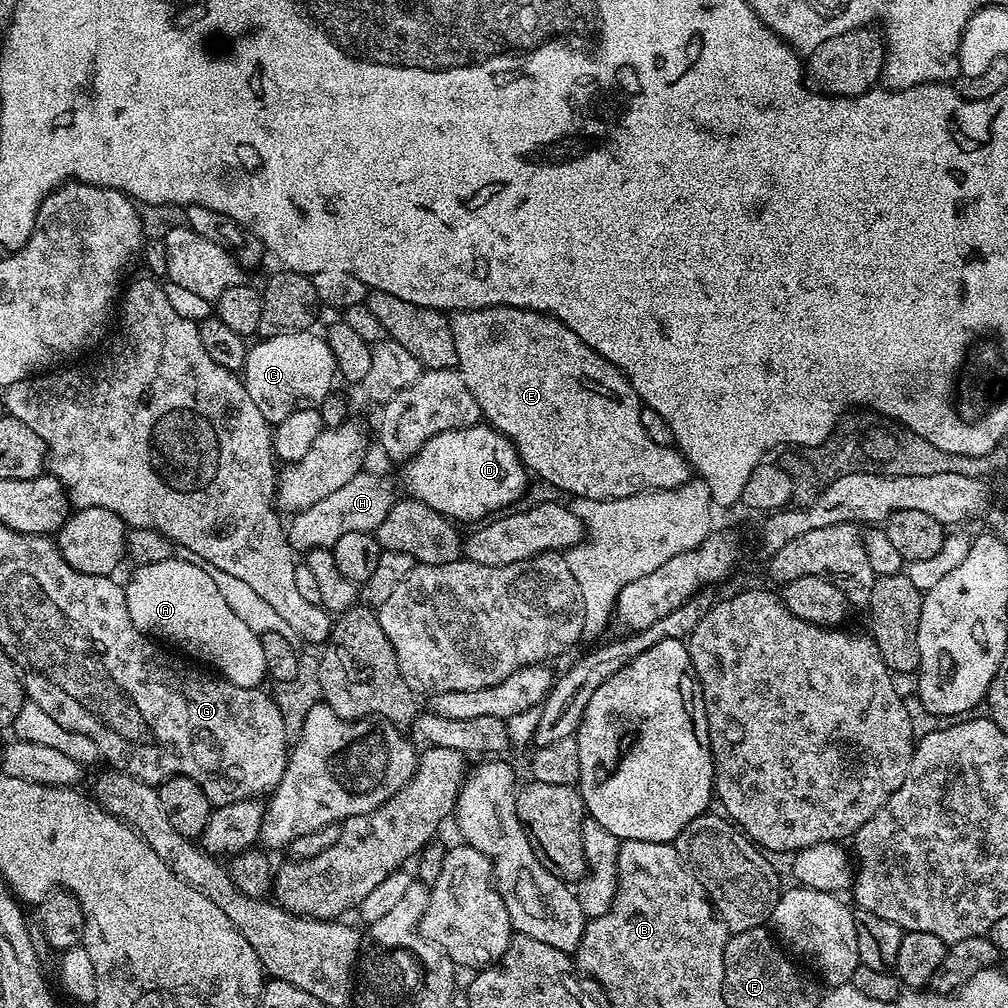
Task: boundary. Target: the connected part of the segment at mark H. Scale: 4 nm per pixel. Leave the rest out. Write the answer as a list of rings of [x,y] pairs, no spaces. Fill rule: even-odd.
[[[368,470],[361,471],[360,475],[350,478],[346,486],[341,486],[339,490],[334,490],[327,498],[322,498],[322,502],[314,502],[306,510],[295,513],[291,517],[292,525],[287,525],[286,531],[288,541],[293,549],[307,554],[312,548],[333,548],[342,538],[342,534],[351,532],[371,532],[375,533],[378,526],[390,514],[394,503],[392,492],[376,476],[371,476]]]

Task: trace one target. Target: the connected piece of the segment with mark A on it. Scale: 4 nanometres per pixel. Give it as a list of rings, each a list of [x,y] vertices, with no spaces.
[[[173,558],[166,562],[141,564],[135,569],[136,573],[126,580],[124,593],[126,594],[126,606],[130,610],[130,618],[136,629],[148,633],[153,638],[159,638],[161,641],[169,640],[169,642],[164,641],[169,645],[177,644],[177,646],[172,646],[179,649],[181,653],[189,652],[189,654],[184,654],[191,657],[193,661],[215,670],[224,679],[234,682],[234,686],[261,687],[265,683],[263,680],[266,680],[268,676],[266,653],[262,650],[260,641],[261,633],[250,630],[250,626],[246,626],[246,622],[242,622],[242,618],[238,618],[238,614],[230,610],[228,597],[221,581],[203,563],[193,563]]]

